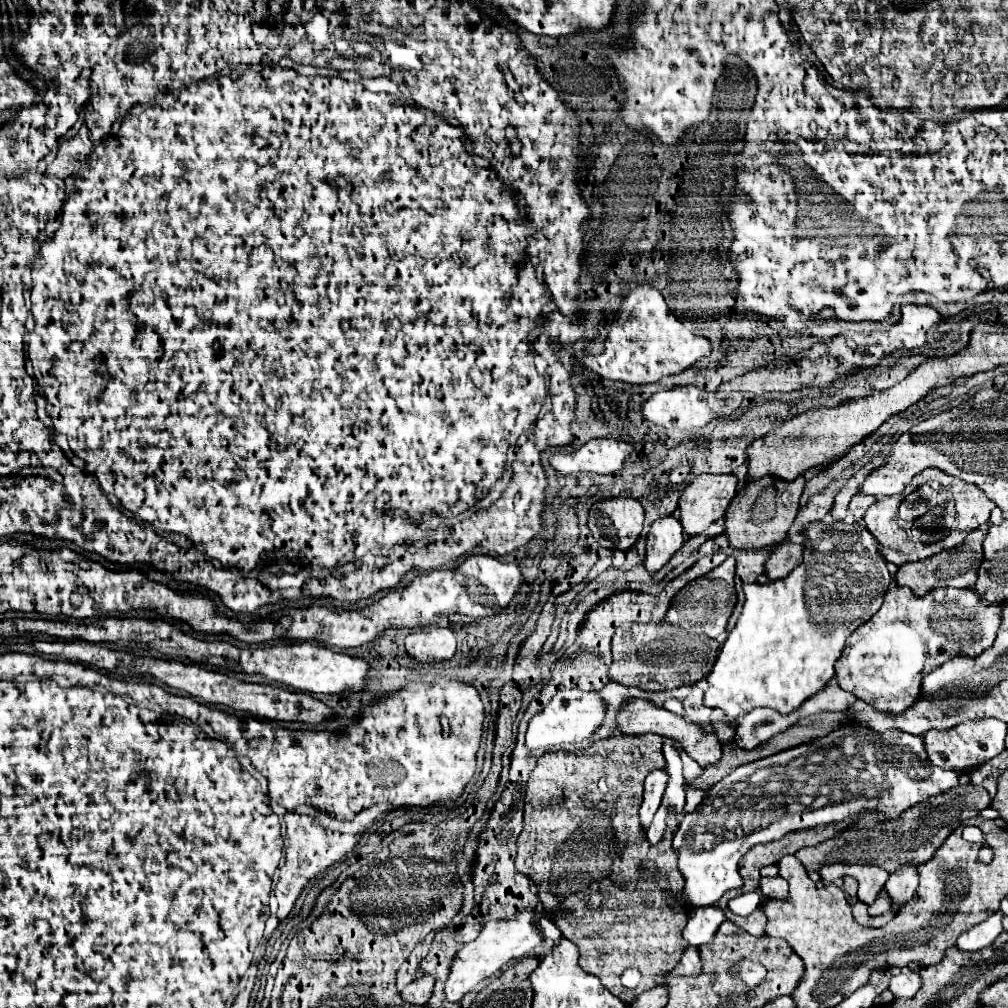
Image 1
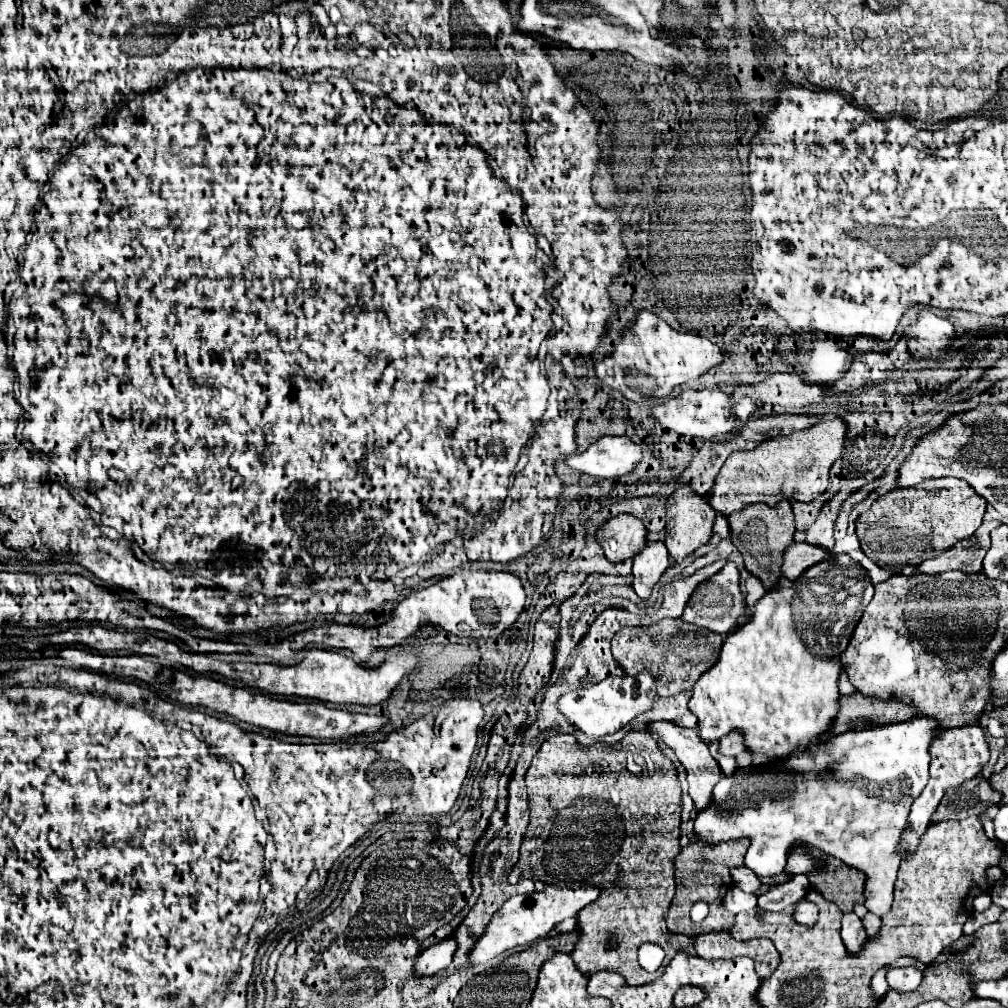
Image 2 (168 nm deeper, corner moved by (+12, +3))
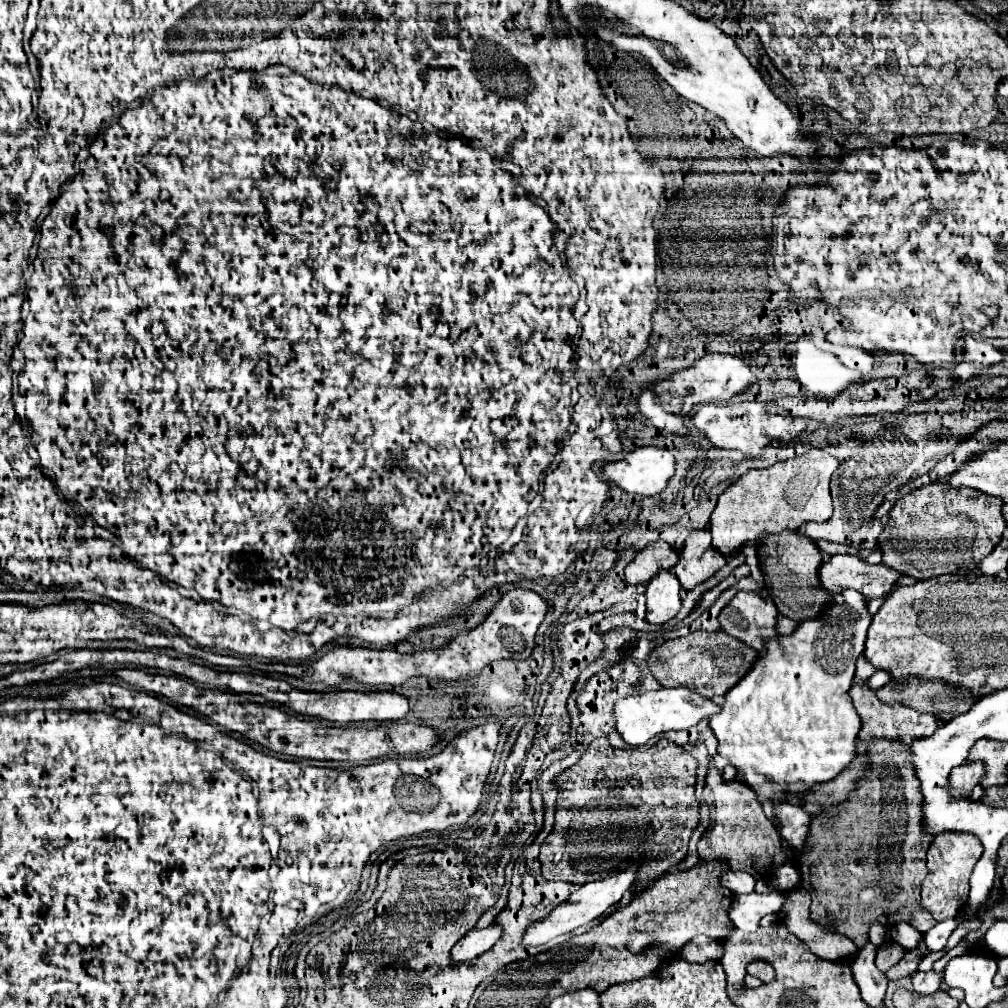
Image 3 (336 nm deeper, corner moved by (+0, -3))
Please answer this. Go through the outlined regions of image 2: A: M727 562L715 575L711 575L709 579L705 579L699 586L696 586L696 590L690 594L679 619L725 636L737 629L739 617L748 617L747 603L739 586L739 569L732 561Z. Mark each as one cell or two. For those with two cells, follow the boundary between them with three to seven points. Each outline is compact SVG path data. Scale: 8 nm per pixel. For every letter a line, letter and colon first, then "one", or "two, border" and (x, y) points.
A: one

